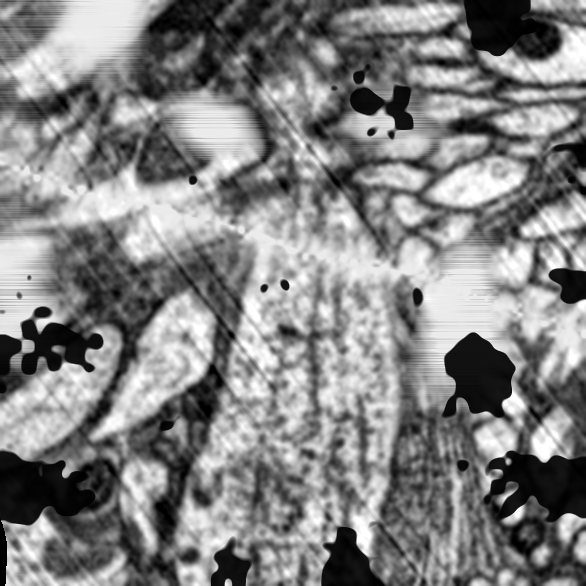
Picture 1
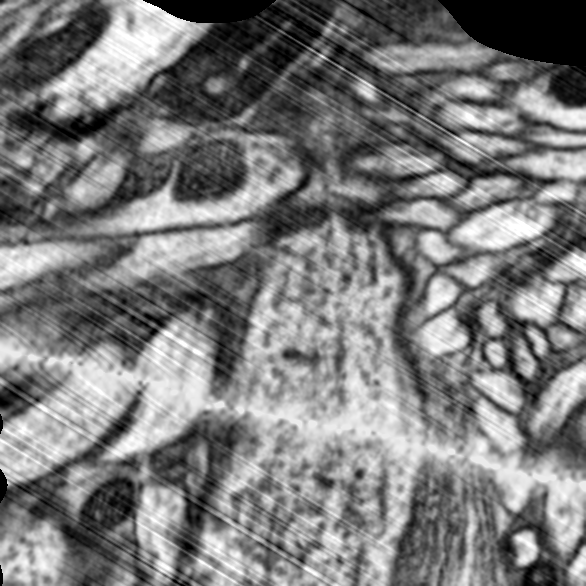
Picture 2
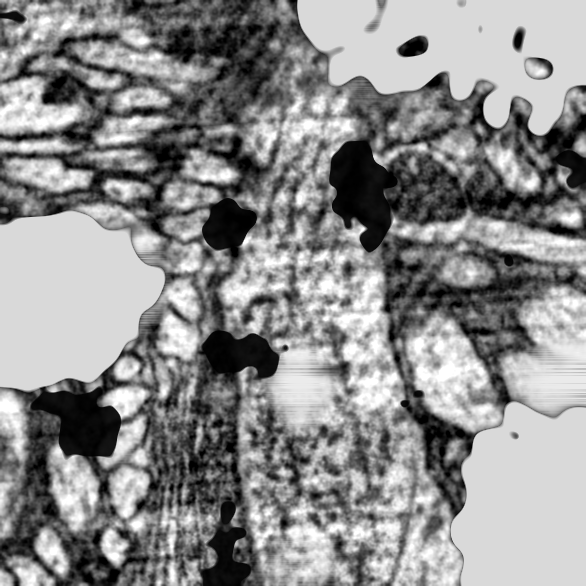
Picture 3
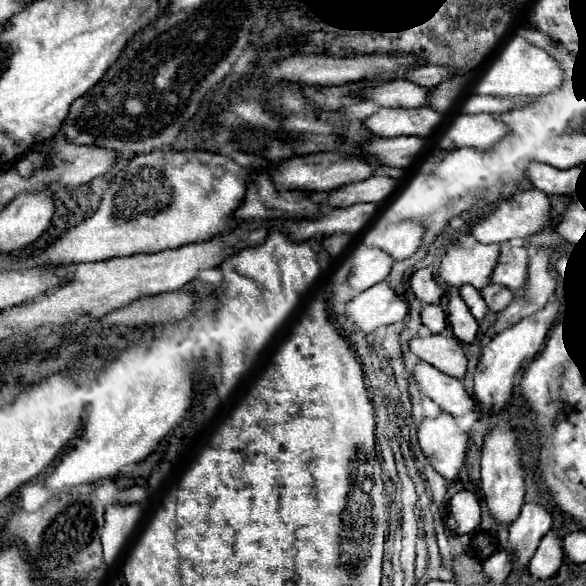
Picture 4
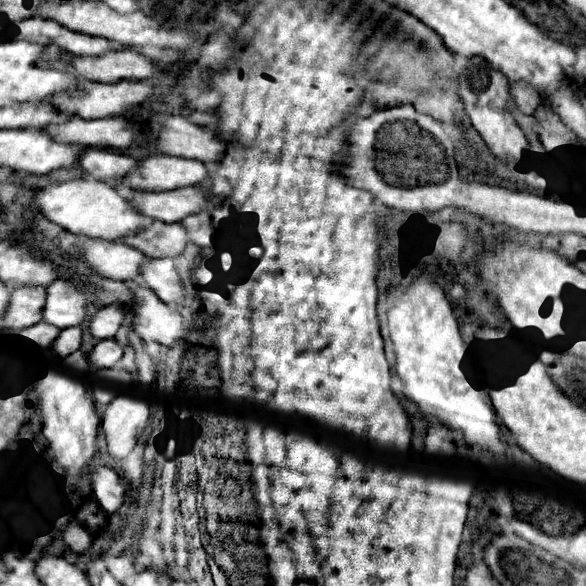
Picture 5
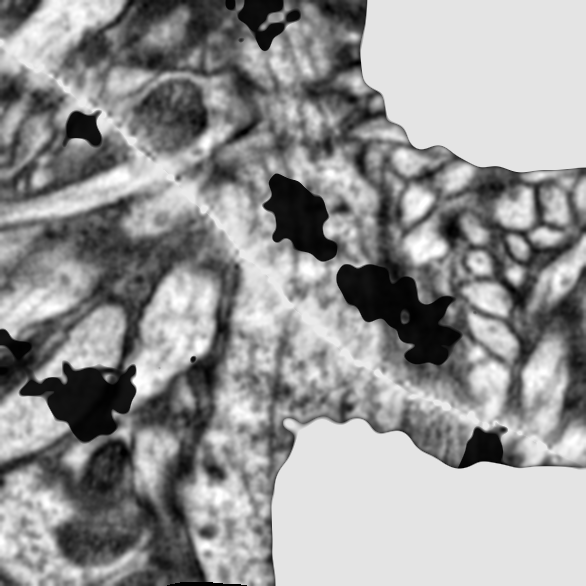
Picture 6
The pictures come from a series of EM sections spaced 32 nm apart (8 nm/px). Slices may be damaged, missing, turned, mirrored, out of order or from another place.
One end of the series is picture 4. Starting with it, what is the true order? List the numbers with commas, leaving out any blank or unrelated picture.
4, 2, 1, 6, 3, 5

